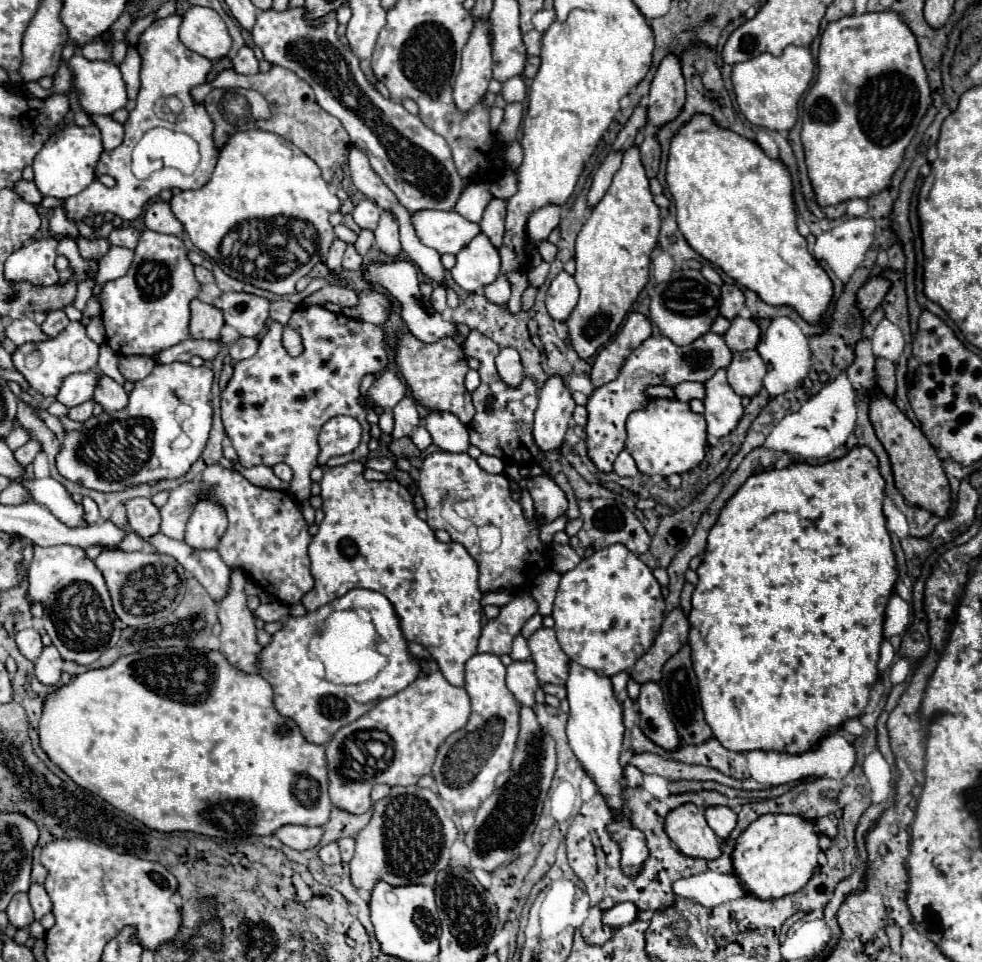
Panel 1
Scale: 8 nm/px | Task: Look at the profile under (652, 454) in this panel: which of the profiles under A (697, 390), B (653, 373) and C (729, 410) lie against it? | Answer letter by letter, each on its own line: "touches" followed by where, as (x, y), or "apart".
A: touches (680, 399)
B: touches (627, 418)
C: touches (706, 422)

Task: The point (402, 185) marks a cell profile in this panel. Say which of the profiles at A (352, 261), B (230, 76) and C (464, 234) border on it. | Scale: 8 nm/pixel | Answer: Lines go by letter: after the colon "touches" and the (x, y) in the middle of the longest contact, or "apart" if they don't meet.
A: apart
B: touches (316, 99)
C: touches (433, 209)

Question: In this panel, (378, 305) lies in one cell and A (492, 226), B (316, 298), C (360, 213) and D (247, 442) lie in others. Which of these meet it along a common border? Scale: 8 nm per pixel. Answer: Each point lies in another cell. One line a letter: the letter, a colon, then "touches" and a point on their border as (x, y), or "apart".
A: apart
B: touches (352, 305)
C: apart
D: touches (359, 319)

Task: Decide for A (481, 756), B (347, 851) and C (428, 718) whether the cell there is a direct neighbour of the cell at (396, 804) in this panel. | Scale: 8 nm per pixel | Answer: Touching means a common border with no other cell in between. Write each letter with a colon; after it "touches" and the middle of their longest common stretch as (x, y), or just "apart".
A: touches (443, 802)
B: touches (354, 850)
C: touches (403, 785)

